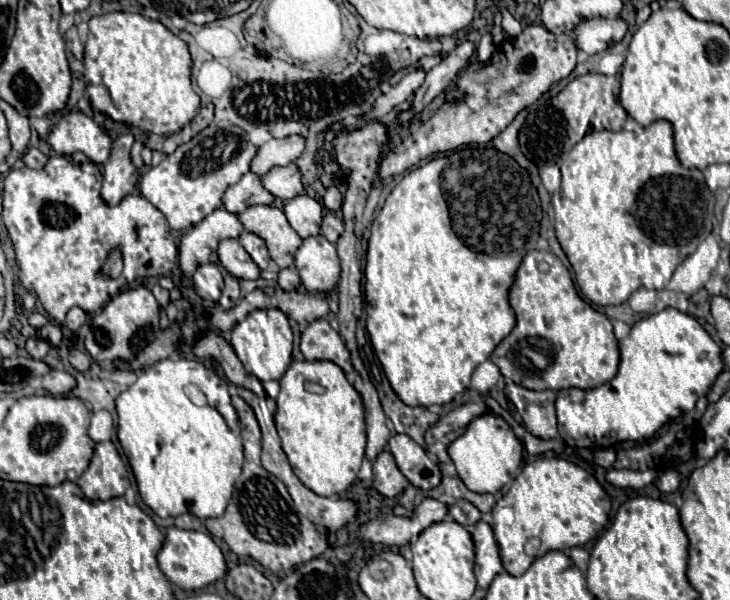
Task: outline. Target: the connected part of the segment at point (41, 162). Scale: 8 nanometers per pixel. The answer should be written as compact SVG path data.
M27 148L25 152L23 152L23 164L25 166L29 166L29 168L35 168L35 170L39 170L39 168L43 168L45 166L45 162L47 162L47 158L45 158L45 154L41 154L37 148Z

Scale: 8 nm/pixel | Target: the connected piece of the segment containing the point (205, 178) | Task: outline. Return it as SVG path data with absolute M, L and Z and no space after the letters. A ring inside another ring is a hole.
M209 126L145 172L139 182L139 192L165 214L173 230L185 230L199 224L205 216L221 206L225 188L249 172L249 162L255 152L257 148L249 142L245 132L237 134L237 128L223 130Z

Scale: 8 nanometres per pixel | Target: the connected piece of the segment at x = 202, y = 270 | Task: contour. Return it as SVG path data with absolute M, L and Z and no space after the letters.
M203 264L193 274L193 288L203 300L217 302L223 290L223 272L215 264Z

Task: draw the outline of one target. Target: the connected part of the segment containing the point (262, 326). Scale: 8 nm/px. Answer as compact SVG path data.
M253 310L243 322L239 322L231 332L231 346L245 370L257 376L261 382L279 380L291 364L291 348L293 348L293 332L289 326L289 318L277 310Z

